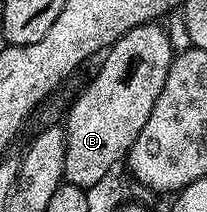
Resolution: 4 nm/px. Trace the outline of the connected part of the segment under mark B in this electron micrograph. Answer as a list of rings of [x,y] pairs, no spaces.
[[[162,24],[138,25],[121,35],[121,39],[114,41],[110,49],[106,50],[103,59],[95,78],[72,103],[71,110],[67,113],[67,125],[65,124],[67,146],[63,175],[66,184],[86,190],[113,173],[114,165],[118,161],[120,164],[126,158],[133,143],[137,143],[137,135],[141,135],[141,129],[148,122],[149,115],[153,115],[153,107],[157,103],[157,97],[161,95],[161,87],[165,87],[165,77],[169,75],[173,60],[171,37]]]

